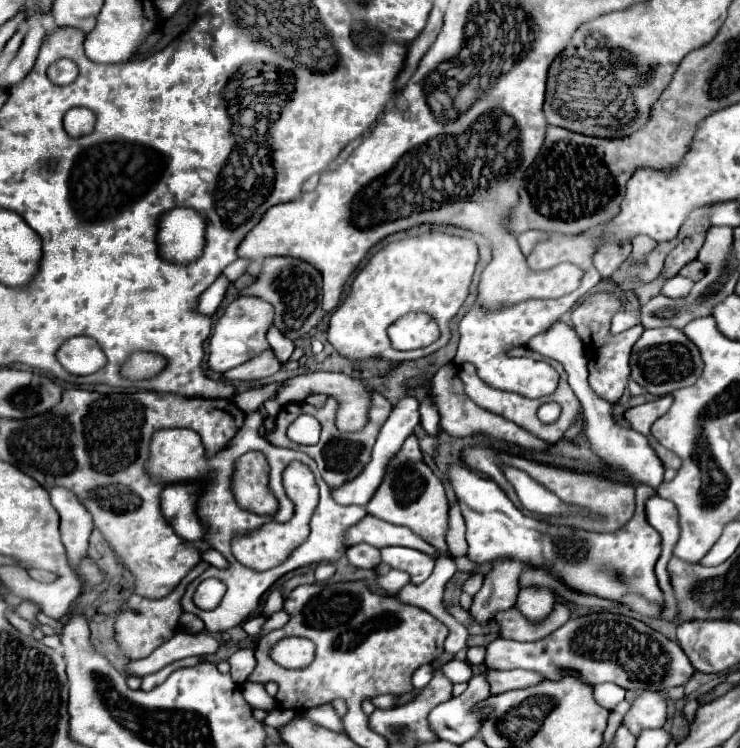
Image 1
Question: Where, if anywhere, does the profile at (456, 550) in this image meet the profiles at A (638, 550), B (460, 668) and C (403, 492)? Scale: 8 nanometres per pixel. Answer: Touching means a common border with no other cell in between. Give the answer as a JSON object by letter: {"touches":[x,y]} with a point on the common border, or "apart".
{"A":{"touches":[465,526]},"B":"apart","C":{"touches":[447,530]}}

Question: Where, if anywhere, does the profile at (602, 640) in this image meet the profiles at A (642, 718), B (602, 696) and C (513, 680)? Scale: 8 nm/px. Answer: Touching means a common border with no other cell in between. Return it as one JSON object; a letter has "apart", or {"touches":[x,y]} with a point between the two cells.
{"A":{"touches":[651,691]},"B":{"touches":[613,683]},"C":{"touches":[519,668]}}

